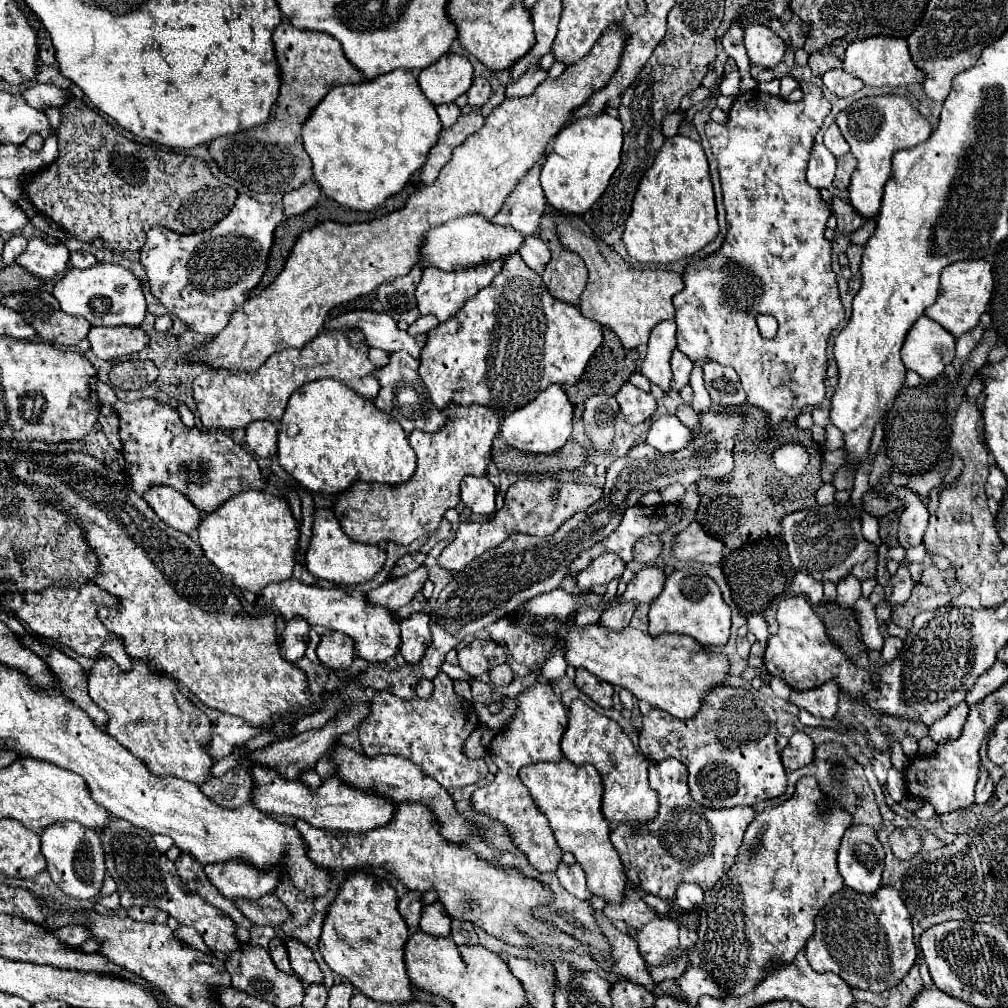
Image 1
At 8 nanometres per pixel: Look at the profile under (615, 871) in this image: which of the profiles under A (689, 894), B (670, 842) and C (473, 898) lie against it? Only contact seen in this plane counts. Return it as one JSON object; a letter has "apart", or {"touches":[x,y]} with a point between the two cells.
{"A":"apart","B":{"touches":[617,854]},"C":{"touches":[600,896]}}

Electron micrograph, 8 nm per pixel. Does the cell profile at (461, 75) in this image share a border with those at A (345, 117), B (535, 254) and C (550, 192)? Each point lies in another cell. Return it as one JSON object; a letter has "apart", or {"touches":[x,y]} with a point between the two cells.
{"A":{"touches":[423,92]},"B":"apart","C":"apart"}

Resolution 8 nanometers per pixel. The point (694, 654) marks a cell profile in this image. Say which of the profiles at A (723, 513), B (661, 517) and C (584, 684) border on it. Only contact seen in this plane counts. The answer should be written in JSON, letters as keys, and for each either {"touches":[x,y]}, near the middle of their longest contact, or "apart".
{"A":"apart","B":"apart","C":{"touches":[594,675]}}

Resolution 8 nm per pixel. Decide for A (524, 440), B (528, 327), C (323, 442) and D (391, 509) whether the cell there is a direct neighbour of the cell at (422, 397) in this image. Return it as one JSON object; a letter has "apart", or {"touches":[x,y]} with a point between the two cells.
{"A":"apart","B":{"touches":[425,386]},"C":{"touches":[391,417]},"D":{"touches":[436,431]}}

